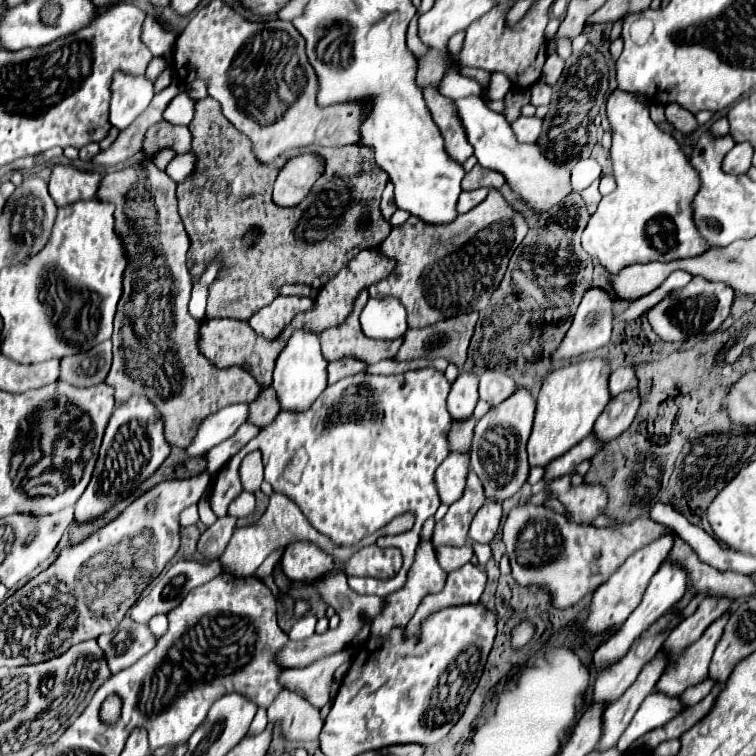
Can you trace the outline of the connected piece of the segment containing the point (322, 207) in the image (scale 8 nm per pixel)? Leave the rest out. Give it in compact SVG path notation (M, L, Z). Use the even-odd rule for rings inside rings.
M213 98L197 102L197 112L189 124L197 164L195 170L177 184L179 214L191 238L187 268L193 282L207 270L205 266L211 264L213 256L221 256L227 268L209 284L207 318L247 320L275 300L281 284L307 284L319 290L361 250L379 246L389 236L391 226L379 212L379 200L389 176L377 168L371 148L359 144L313 148L313 152L325 158L323 176L299 206L279 208L271 200L271 188L283 162L295 154L285 152L275 162L261 164L251 152L249 138L239 130L235 134L233 126L231 132L227 132L225 122ZM365 204L371 212L371 226L369 230L357 230ZM253 226L263 228L263 240L253 248L243 248L241 238Z

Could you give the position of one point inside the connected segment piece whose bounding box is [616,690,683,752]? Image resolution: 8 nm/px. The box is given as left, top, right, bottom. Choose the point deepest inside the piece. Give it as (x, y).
(657, 709)

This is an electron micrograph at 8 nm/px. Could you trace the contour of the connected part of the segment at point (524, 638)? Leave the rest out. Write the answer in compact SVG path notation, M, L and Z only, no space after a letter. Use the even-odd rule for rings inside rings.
M523 620L523 622L519 622L513 630L511 630L511 648L513 650L519 650L519 648L523 648L525 644L529 644L531 640L533 640L533 636L535 636L535 624L533 622L529 622L529 620Z

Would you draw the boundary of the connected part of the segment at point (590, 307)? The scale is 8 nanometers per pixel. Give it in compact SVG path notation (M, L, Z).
M589 288L573 318L573 324L555 352L555 360L579 356L605 346L613 328L613 292L605 288Z

